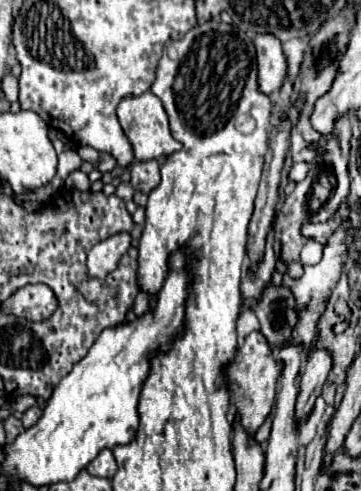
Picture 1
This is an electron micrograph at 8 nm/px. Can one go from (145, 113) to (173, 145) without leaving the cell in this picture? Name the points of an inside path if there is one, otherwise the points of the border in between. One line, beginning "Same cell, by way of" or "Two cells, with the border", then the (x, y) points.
Same cell, by way of (157, 127)

